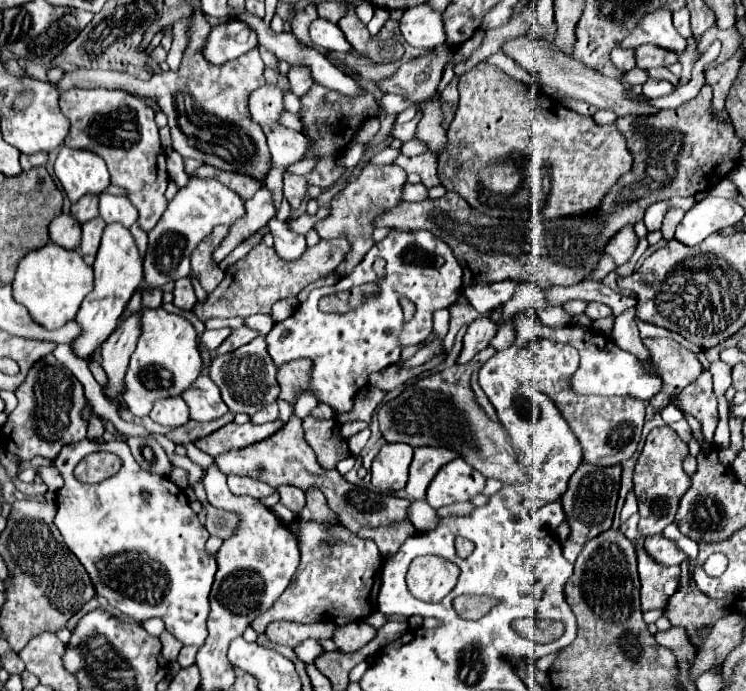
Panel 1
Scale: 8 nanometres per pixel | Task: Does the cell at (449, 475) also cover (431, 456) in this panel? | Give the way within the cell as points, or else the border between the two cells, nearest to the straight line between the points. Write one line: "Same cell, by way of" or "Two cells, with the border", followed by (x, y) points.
Two cells, with the border (426, 500), (427, 489), (435, 475), (439, 472), (439, 469), (449, 463), (449, 461), (459, 457)

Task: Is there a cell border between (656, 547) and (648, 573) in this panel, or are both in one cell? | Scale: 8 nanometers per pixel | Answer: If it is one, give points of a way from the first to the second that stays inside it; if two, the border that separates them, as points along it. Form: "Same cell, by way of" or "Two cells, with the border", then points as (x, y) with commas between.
Two cells, with the border (641, 544), (643, 546), (644, 552), (648, 553), (649, 557), (655, 560), (655, 563), (667, 567), (679, 567)

